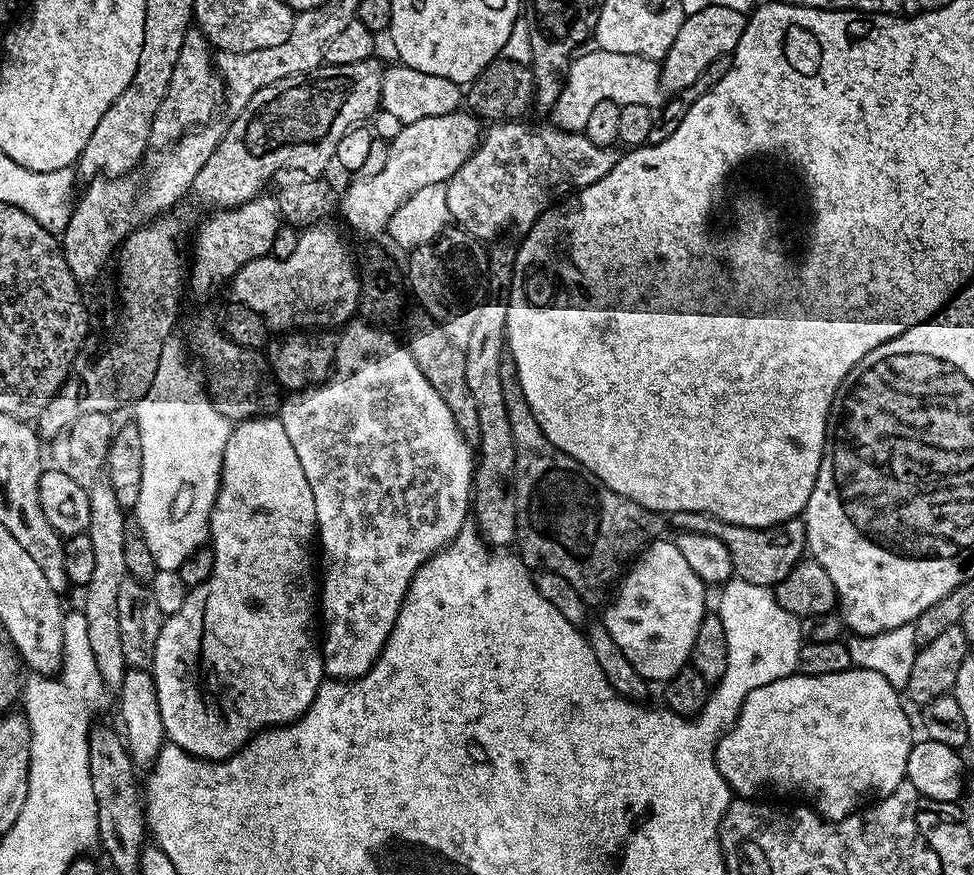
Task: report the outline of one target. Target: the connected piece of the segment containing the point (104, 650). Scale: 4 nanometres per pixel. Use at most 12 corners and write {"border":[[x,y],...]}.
{"border":[[107,478],[88,488],[94,570],[82,611],[98,674],[118,690],[129,669],[118,627],[126,509]]}

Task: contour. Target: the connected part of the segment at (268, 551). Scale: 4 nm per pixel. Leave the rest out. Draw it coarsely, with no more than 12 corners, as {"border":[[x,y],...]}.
{"border":[[239,421],[214,570],[158,634],[167,739],[228,760],[326,679],[314,494]]}

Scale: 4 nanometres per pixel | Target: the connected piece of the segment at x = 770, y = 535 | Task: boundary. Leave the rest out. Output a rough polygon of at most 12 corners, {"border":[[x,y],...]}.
{"border":[[673,512],[677,533],[710,534],[734,573],[772,588],[800,560],[803,519],[747,528],[701,512]]}

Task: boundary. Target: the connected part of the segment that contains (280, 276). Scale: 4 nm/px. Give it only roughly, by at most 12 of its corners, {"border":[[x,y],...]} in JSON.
{"border":[[328,222],[294,254],[246,262],[236,302],[278,334],[339,329],[357,265]]}

